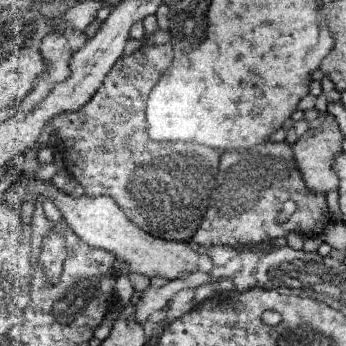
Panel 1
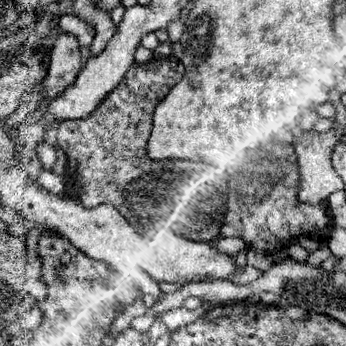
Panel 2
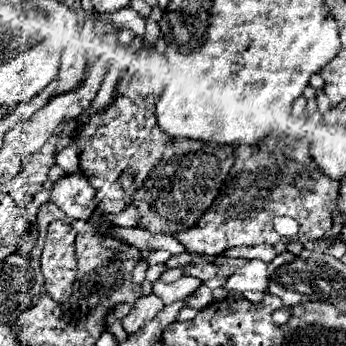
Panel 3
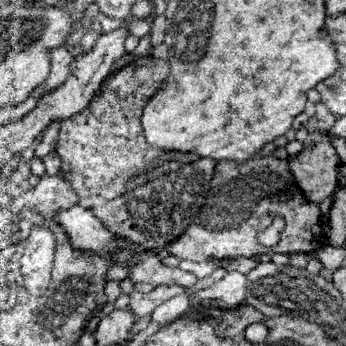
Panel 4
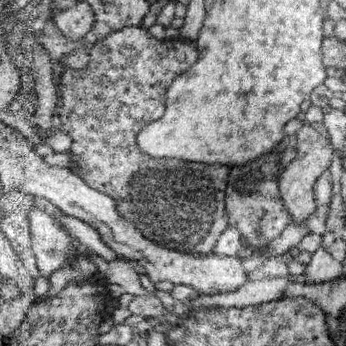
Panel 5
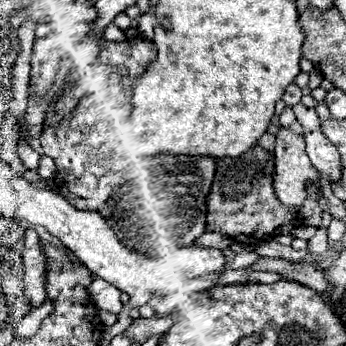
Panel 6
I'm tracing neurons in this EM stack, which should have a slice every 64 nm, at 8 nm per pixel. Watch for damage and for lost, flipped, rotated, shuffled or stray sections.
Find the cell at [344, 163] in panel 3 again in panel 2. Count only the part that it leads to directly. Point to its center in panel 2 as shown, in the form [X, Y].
[314, 152]

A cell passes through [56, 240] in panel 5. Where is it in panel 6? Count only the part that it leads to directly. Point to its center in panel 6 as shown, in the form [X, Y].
[34, 278]

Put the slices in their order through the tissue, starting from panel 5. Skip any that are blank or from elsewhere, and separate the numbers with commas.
5, 6, 2, 1, 4, 3

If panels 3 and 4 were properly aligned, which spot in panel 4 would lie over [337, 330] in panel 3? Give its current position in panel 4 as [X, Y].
[313, 345]

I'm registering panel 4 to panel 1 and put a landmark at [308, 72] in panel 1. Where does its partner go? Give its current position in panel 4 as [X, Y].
[304, 89]

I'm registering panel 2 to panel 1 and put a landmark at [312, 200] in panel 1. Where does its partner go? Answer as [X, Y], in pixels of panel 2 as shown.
[318, 199]

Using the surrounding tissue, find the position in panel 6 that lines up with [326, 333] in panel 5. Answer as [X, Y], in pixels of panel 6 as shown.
[322, 313]

